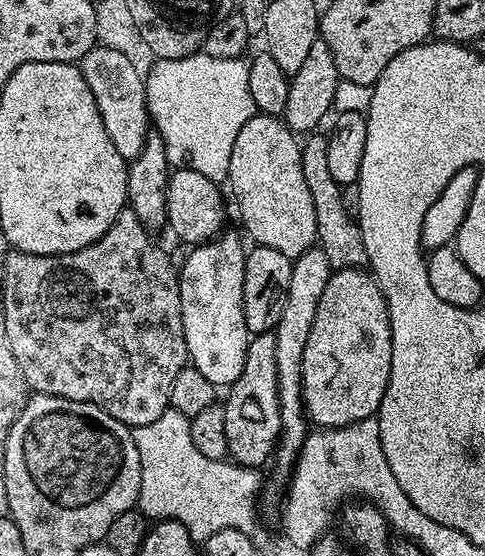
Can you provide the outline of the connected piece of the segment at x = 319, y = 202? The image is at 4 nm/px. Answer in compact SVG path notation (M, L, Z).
M315 132L302 143L301 172L305 172L305 184L309 187L309 196L313 196L313 212L317 212L317 244L329 259L332 271L357 270L367 266L365 240L361 240L361 228L356 219L349 217L344 209L342 187L329 173L329 148L326 137Z

